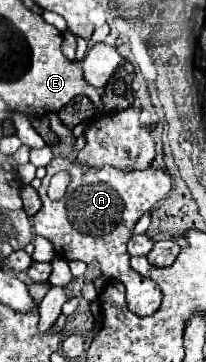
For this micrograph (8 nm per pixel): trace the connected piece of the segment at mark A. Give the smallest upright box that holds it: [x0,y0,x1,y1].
[32,158,172,316]

